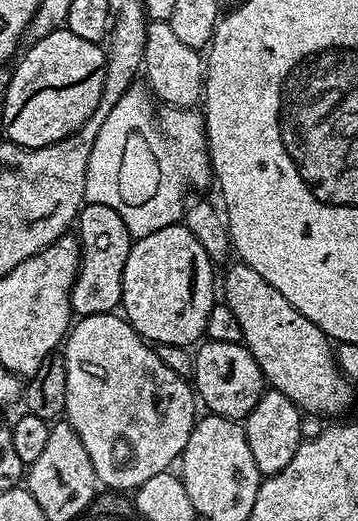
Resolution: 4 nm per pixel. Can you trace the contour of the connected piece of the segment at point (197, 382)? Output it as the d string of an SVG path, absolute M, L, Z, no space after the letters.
M205 339L196 349L191 357L191 381L200 404L204 408L206 405L210 414L240 422L267 392L267 382L259 363L255 363L251 351L241 343L219 343Z

